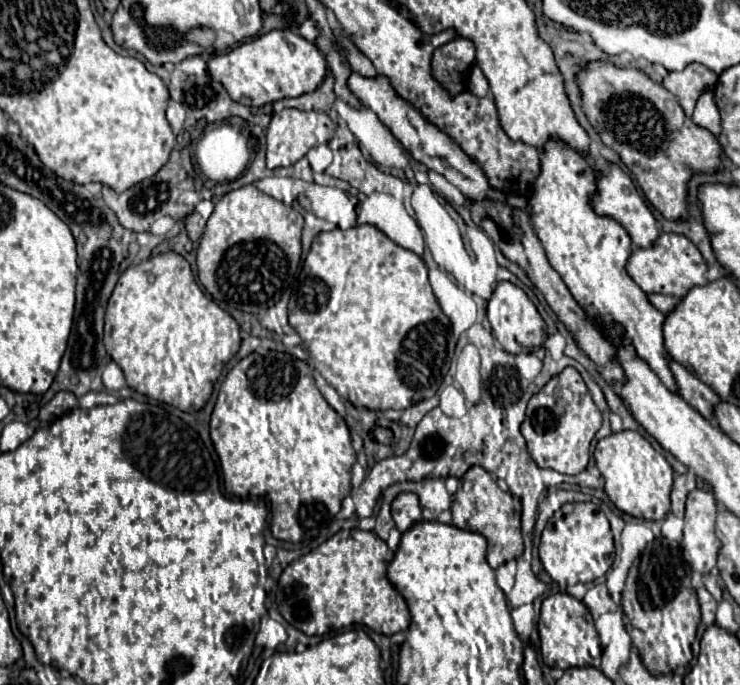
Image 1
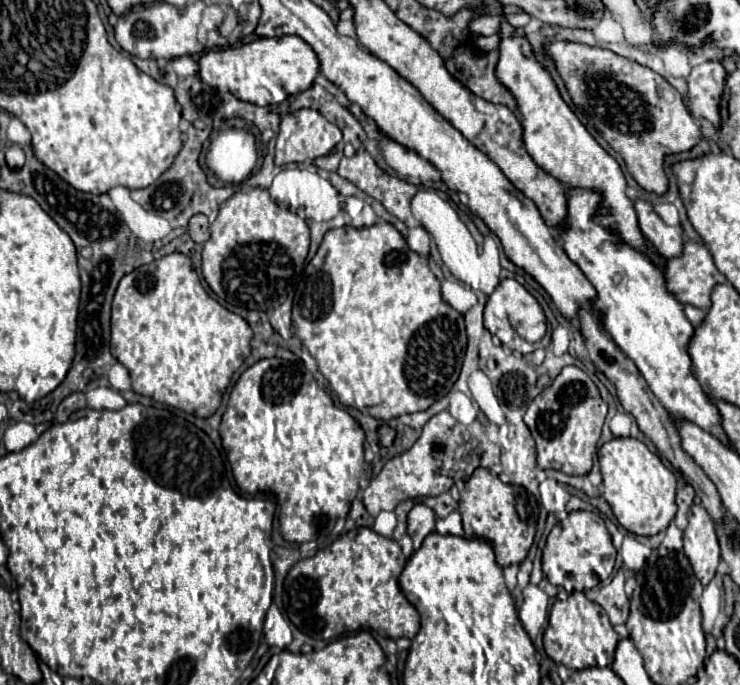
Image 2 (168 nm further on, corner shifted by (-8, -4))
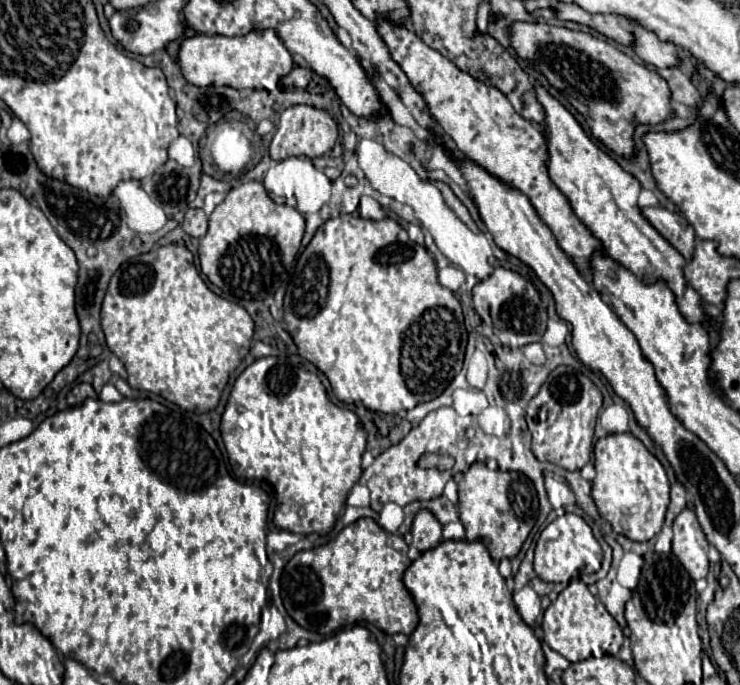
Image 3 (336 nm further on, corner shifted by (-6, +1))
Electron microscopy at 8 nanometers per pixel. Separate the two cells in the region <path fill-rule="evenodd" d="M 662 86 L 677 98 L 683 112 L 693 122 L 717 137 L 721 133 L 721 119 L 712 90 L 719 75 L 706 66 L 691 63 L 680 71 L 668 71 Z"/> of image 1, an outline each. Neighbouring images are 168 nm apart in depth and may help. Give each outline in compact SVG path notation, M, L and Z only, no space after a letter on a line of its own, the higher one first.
M691 63L680 71L668 71L665 80L661 78L662 86L677 98L683 112L692 117L695 106L702 94L714 90L719 75L706 66Z
M712 91L702 94L699 98L692 114L692 120L698 126L709 130L713 136L719 136L722 130L721 119Z

